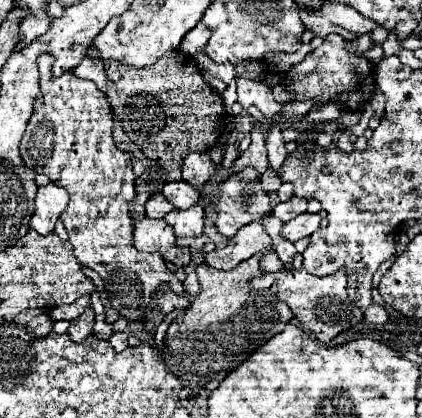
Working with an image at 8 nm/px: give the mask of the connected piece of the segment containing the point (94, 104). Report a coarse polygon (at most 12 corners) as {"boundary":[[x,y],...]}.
{"boundary":[[38,55],[26,167],[68,191],[60,219],[110,305],[140,319],[182,291],[134,247],[132,155],[106,95]]}

